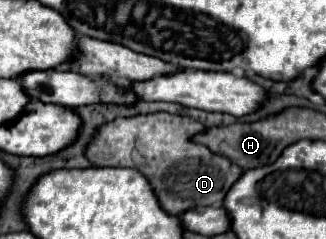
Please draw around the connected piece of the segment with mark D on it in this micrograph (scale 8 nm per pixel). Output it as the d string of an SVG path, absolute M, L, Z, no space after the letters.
M169 112L115 118L97 128L93 140L87 144L85 158L93 166L139 168L167 214L181 214L195 206L219 206L243 170L227 162L227 158L209 152L207 146L189 140L201 130L205 130L201 122Z

